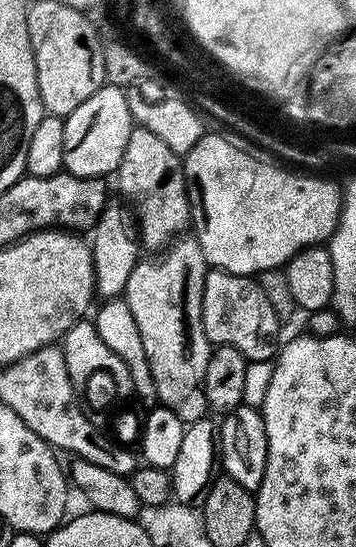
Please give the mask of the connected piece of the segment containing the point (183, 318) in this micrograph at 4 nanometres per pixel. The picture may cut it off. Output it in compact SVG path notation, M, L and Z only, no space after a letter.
M193 236L179 237L161 252L148 257L152 258L143 257L132 268L124 297L128 308L132 308L136 328L140 328L140 340L144 340L144 356L148 356L148 364L152 368L152 380L156 384L159 403L176 412L176 416L180 416L184 423L198 422L208 414L206 373L212 353L212 344L202 323L202 293L208 269L206 257L197 238Z

